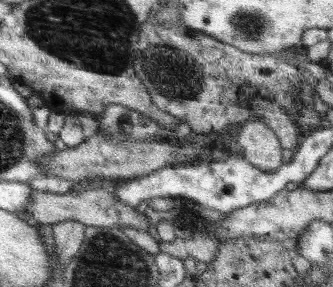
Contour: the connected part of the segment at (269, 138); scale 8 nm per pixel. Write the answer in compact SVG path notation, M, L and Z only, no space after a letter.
M255 118L243 123L236 141L242 150L239 155L257 168L273 172L282 165L282 147L276 134L261 119Z

